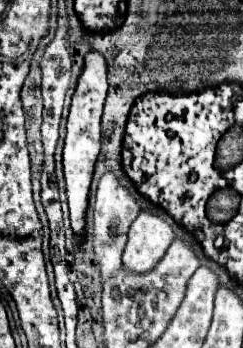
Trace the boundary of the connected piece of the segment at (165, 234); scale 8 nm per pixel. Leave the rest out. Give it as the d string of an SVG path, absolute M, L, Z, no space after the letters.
M141 211L129 227L129 241L123 253L123 265L135 275L145 275L169 249L175 235L171 227L149 211Z

